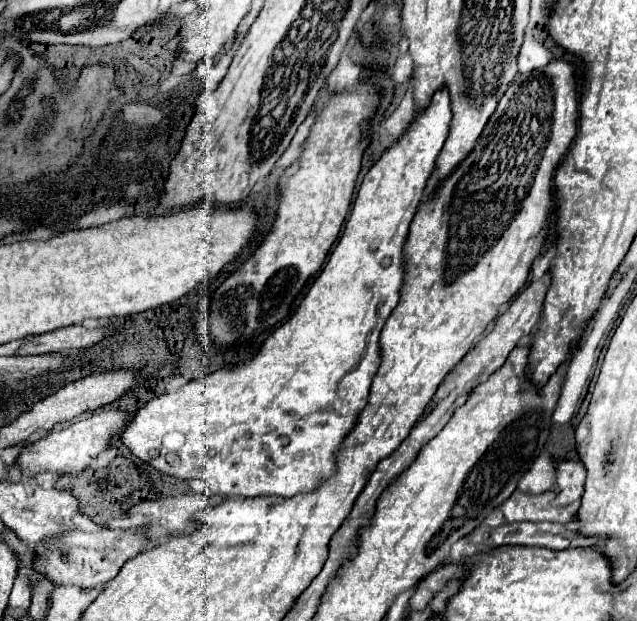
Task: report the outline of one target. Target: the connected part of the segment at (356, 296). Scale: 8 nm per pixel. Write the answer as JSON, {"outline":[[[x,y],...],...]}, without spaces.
{"outline":[[[438,91],[432,97],[432,103],[410,123],[410,129],[406,131],[406,135],[394,143],[380,161],[374,163],[374,167],[366,173],[362,187],[358,191],[358,197],[354,201],[350,219],[346,221],[344,233],[340,235],[328,263],[324,265],[324,269],[320,271],[318,279],[312,283],[310,291],[306,293],[304,301],[300,303],[300,307],[294,311],[294,315],[282,325],[278,327],[274,333],[270,333],[270,337],[264,341],[264,345],[260,347],[260,351],[250,359],[244,361],[232,369],[222,369],[216,373],[206,375],[204,379],[198,381],[190,381],[188,385],[180,387],[174,393],[166,393],[160,395],[156,399],[150,399],[148,403],[144,403],[140,409],[134,411],[132,419],[128,421],[128,425],[124,427],[124,431],[120,433],[120,441],[122,445],[126,445],[132,455],[136,455],[138,459],[142,459],[144,463],[152,465],[158,471],[164,471],[172,477],[178,479],[202,479],[208,489],[212,493],[218,495],[228,495],[228,497],[256,497],[256,495],[280,495],[280,497],[292,497],[296,493],[306,493],[312,491],[316,485],[320,485],[326,477],[330,477],[332,473],[336,473],[336,465],[334,465],[334,451],[338,451],[342,439],[350,433],[350,429],[356,423],[356,417],[360,413],[360,409],[364,409],[366,401],[368,401],[368,393],[370,393],[370,381],[374,377],[374,373],[378,371],[378,363],[380,363],[380,345],[378,345],[378,337],[380,337],[380,329],[384,327],[388,315],[392,313],[392,309],[398,303],[400,297],[400,285],[402,285],[402,277],[404,277],[404,261],[402,259],[402,247],[410,229],[410,221],[420,205],[420,199],[424,195],[428,177],[434,171],[434,163],[436,157],[448,137],[448,127],[450,127],[450,119],[452,119],[452,111],[450,111],[450,97],[448,91]]]}

